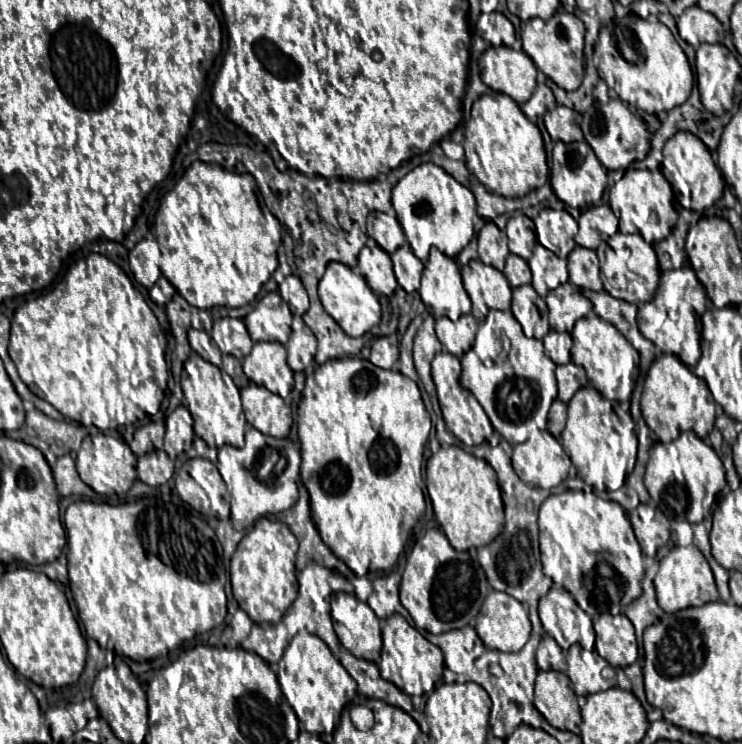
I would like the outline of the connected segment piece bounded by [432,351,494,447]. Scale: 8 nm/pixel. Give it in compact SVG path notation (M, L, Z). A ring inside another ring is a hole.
M442 351L434 357L434 361L432 361L432 379L434 379L434 385L436 385L436 393L438 393L438 401L440 401L440 409L442 415L444 415L446 427L464 445L472 447L472 445L480 445L482 441L486 441L493 434L494 428L484 409L476 401L476 397L460 385L460 373L462 373L460 359L454 357L452 353Z

